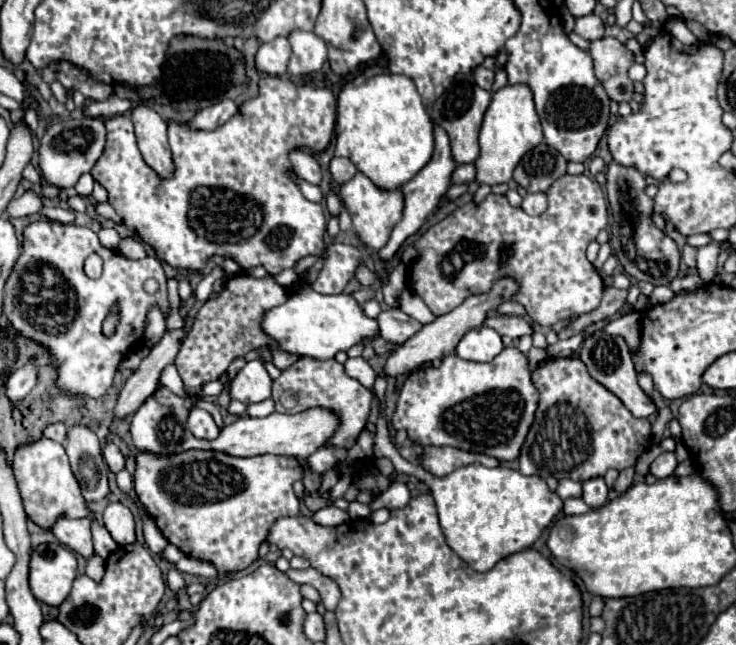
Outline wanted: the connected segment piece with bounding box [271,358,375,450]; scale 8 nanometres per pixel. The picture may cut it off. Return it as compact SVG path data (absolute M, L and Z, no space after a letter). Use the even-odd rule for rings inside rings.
M299 358L295 364L291 364L287 370L283 370L279 378L273 380L271 398L275 402L275 410L283 412L283 414L297 414L297 412L303 412L303 410L309 410L309 408L317 408L317 406L327 408L333 414L337 414L339 416L339 426L335 428L333 436L327 440L325 446L327 448L343 448L343 450L347 450L347 448L351 448L355 444L359 432L365 428L375 394L369 388L365 388L359 380L347 376L345 374L345 366L339 364L335 358L333 360L325 360L325 362L311 360L311 358ZM285 390L295 394L295 406L293 408L285 408L279 402L279 396Z

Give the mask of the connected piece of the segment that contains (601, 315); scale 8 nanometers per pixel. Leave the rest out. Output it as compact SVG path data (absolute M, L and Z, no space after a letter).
M607 288L607 294L605 294L605 298L603 298L603 304L601 304L601 308L597 308L593 314L587 314L587 326L591 324L591 322L595 322L595 320L607 320L609 316L613 316L617 310L621 310L623 308L623 304L625 304L625 298L627 298L627 290L609 290Z

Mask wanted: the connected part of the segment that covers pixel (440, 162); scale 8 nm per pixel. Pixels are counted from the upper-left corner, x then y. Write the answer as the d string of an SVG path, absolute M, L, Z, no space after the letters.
M435 126L435 152L433 152L433 158L429 160L429 164L427 164L413 180L409 180L407 184L401 186L401 192L403 192L403 198L405 198L403 218L401 218L401 222L393 228L389 242L377 252L377 256L379 256L381 262L389 262L389 260L397 254L397 250L401 248L401 244L403 244L409 236L413 236L413 234L423 226L425 218L433 212L433 208L437 208L441 196L443 196L443 194L447 192L447 188L451 186L451 172L453 172L455 166L457 166L457 164L455 164L453 158L451 158L451 148L449 148L449 138L447 138L447 134L443 132L443 128Z

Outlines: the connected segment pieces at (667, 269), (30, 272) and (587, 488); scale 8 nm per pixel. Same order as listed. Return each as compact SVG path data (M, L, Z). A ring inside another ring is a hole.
M615 162L607 166L607 196L613 212L609 244L629 276L635 280L645 280L653 286L663 286L671 284L671 280L677 276L681 254L677 244L649 220L653 200L645 194L645 184L645 176L635 168L623 168Z
M39 218L27 224L23 230L21 254L15 262L15 270L11 272L5 284L3 314L7 316L11 326L15 326L19 334L23 334L23 338L31 338L33 342L39 342L43 348L49 350L57 372L55 386L61 392L65 392L71 398L77 398L77 396L101 398L113 384L113 376L119 362L143 346L143 334L147 330L147 314L151 306L157 306L165 318L171 314L165 280L167 278L165 278L163 266L153 256L147 256L143 260L129 260L129 258L123 258L117 250L101 246L97 234L91 228ZM89 254L99 254L103 258L103 274L97 280L87 278L83 272L83 262ZM147 278L155 278L159 282L157 294L147 294L143 290L143 282ZM113 306L119 308L119 324L111 336L105 336L101 326Z
M591 478L582 484L582 499L592 508L599 508L608 501L609 488L603 478Z

